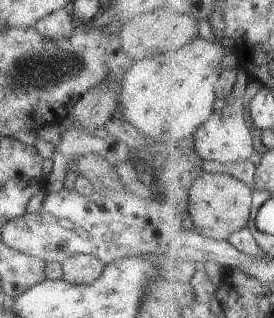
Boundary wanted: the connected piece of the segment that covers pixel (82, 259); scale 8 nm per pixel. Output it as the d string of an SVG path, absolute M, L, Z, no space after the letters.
M75 254L66 257L61 263L61 280L71 285L90 284L101 275L104 263L89 254Z

